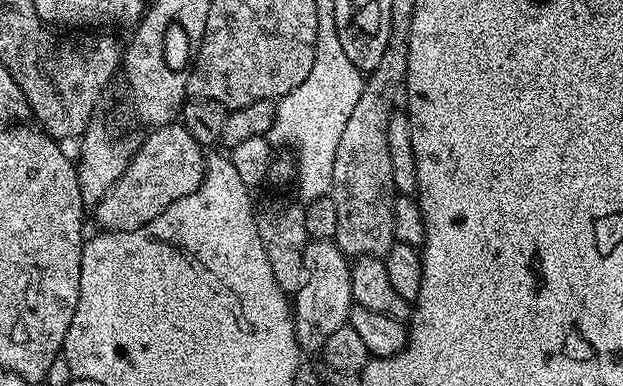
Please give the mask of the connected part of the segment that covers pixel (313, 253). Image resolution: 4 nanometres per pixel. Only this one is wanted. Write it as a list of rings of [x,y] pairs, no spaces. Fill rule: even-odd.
[[[310,240],[304,250],[304,278],[300,290],[292,296],[294,336],[303,353],[317,353],[335,330],[347,327],[354,304],[351,263],[334,240]]]

